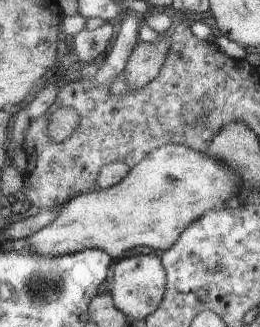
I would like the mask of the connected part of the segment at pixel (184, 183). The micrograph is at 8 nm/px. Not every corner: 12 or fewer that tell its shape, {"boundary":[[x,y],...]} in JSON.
{"boundary":[[183,144],[82,193],[23,246],[165,251],[236,207],[241,176]]}

